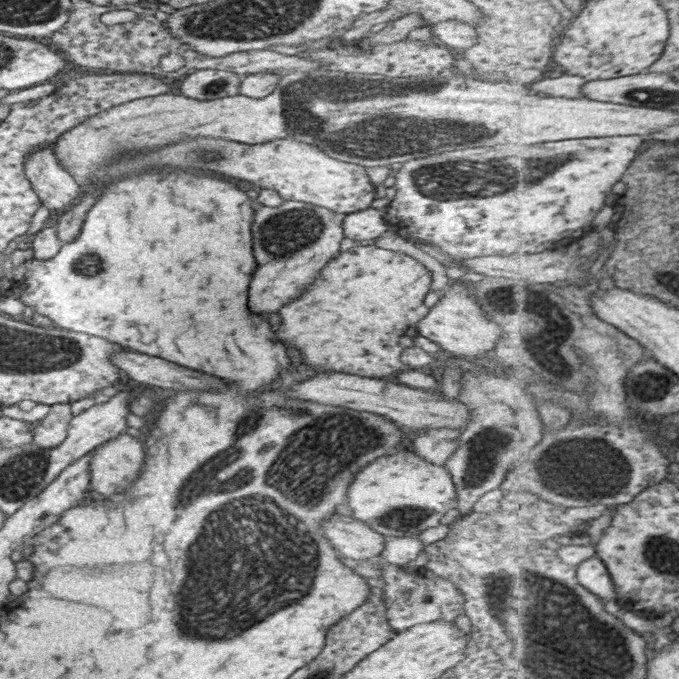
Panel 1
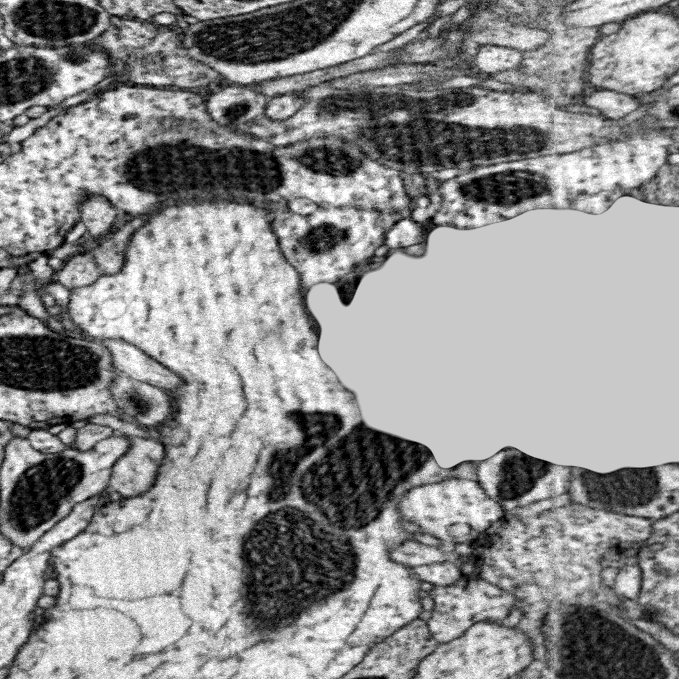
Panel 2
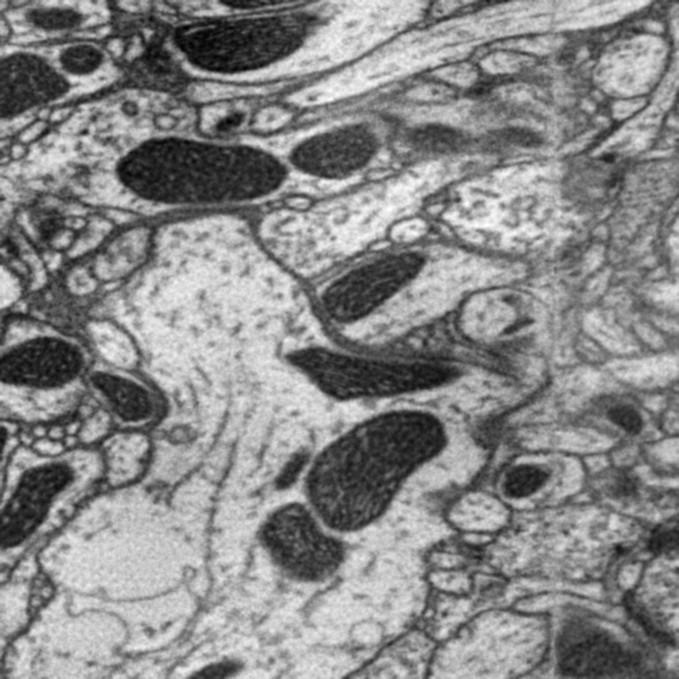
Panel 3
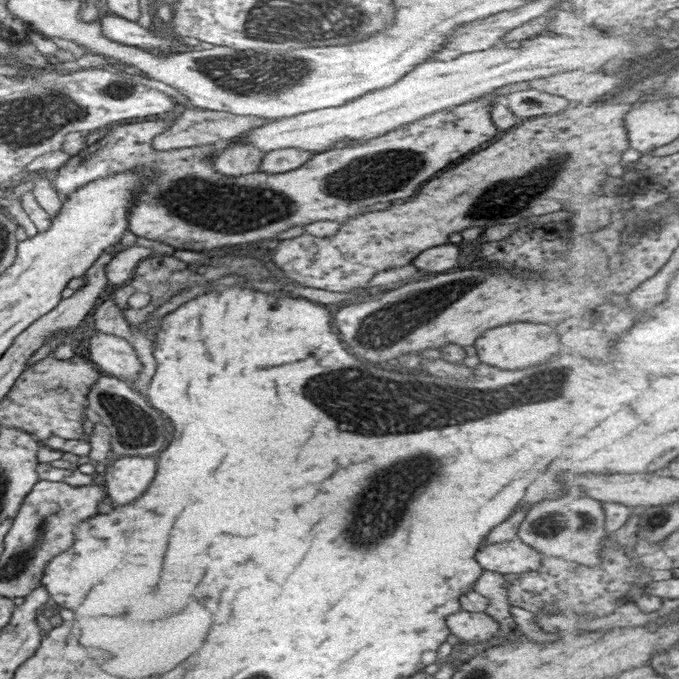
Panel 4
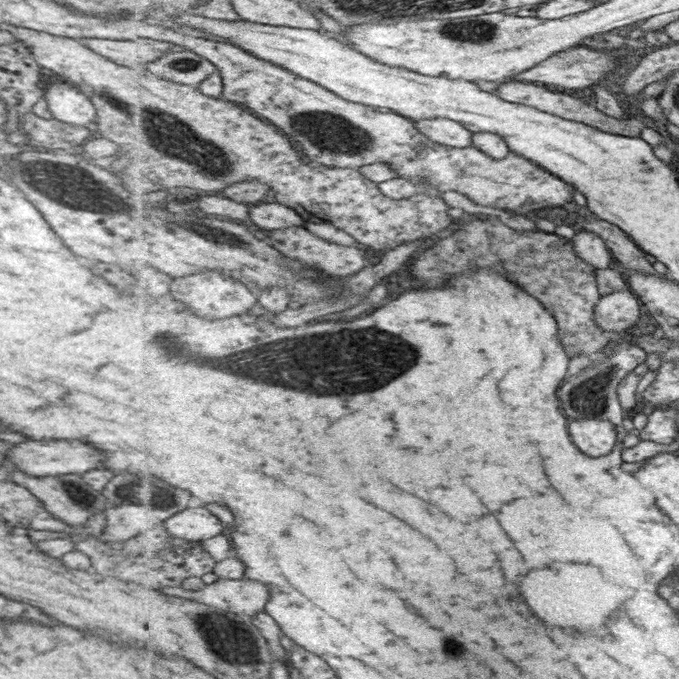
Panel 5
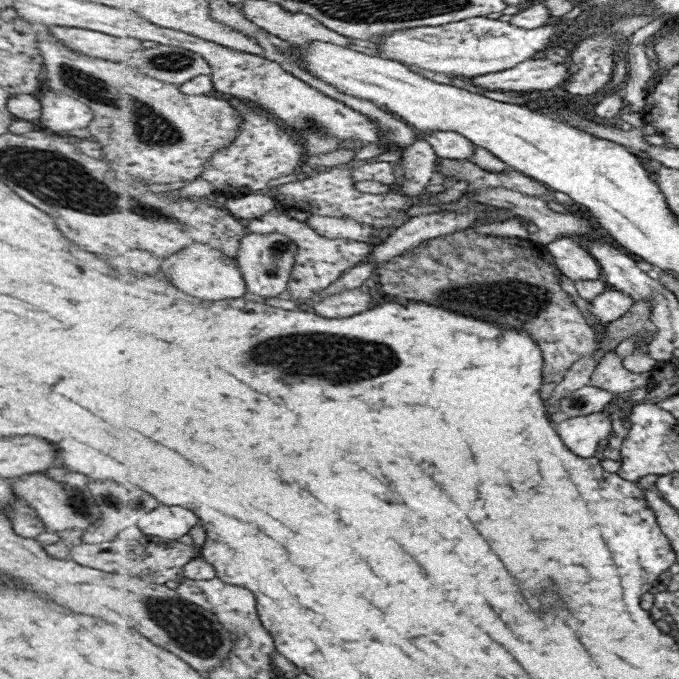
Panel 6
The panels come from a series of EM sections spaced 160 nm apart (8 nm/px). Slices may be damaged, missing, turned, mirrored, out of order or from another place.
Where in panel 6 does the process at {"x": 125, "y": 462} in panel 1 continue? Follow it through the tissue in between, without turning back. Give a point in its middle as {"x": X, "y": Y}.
{"x": 582, "y": 434}

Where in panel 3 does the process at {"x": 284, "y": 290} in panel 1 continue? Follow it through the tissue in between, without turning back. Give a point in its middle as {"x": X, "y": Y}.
{"x": 307, "y": 243}

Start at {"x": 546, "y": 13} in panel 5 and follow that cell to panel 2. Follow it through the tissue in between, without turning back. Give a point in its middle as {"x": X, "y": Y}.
{"x": 46, "y": 6}

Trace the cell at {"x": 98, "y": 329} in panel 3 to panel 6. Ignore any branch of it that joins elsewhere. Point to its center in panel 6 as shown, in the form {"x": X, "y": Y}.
{"x": 608, "y": 307}

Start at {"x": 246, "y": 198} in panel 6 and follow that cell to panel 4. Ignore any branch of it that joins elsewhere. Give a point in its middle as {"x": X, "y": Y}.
{"x": 437, "y": 260}

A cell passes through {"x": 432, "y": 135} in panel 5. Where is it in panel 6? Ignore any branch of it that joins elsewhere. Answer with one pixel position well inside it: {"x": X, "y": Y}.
{"x": 453, "y": 146}

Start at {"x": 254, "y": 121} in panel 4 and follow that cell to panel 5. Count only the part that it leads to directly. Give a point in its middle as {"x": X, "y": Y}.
{"x": 569, "y": 107}

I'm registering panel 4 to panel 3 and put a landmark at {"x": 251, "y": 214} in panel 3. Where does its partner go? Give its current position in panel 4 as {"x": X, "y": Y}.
{"x": 276, "y": 246}

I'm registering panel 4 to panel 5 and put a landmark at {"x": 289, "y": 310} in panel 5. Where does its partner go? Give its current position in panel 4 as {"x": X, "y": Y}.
{"x": 429, "y": 345}

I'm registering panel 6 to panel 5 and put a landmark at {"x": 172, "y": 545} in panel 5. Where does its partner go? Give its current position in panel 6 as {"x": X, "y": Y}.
{"x": 150, "y": 541}

